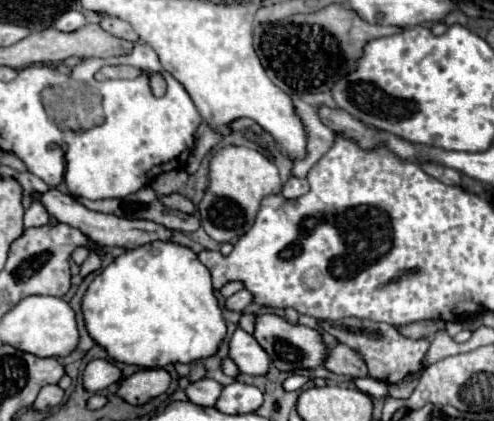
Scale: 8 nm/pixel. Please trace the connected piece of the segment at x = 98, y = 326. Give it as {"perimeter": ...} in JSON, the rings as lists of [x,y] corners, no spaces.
{"perimeter":[[[155,240],[119,254],[93,278],[81,298],[81,310],[89,336],[105,348],[111,358],[141,368],[163,368],[169,362],[189,364],[203,360],[217,354],[217,348],[227,334],[219,302],[213,294],[211,272],[199,262],[191,248],[163,240]]]}

